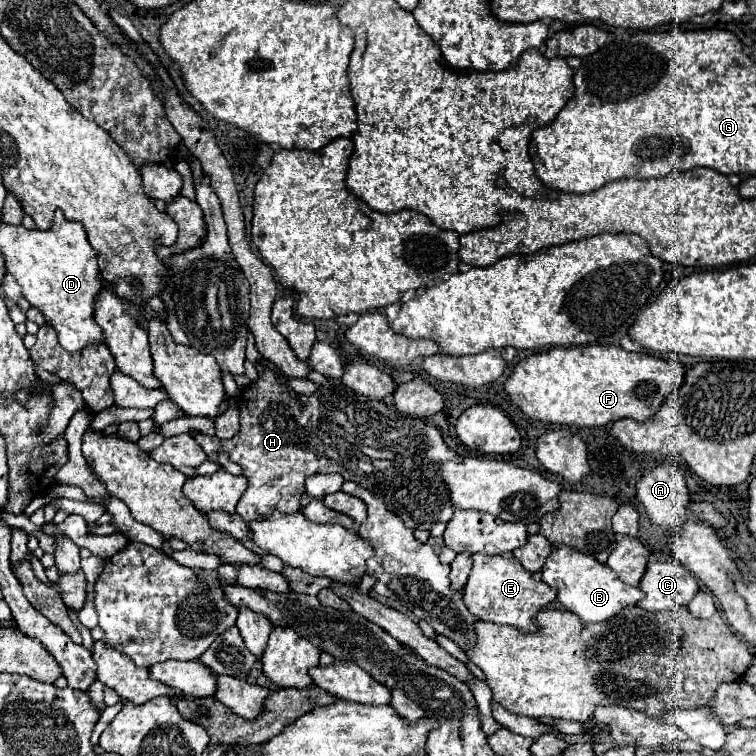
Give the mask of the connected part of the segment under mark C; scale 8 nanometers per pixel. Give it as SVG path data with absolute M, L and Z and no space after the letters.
M652 562L640 580L644 600L638 604L644 610L670 610L688 604L698 592L698 582L680 562Z

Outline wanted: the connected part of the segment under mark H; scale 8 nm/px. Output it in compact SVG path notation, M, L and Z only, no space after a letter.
M272 370L258 372L258 380L252 382L240 400L240 432L232 440L218 440L206 434L198 434L196 442L204 448L206 454L224 450L232 462L242 466L242 474L248 478L248 490L240 498L236 506L236 514L244 518L244 522L268 518L270 512L280 510L284 514L292 514L300 510L300 496L304 494L304 480L310 474L318 472L336 472L342 474L344 480L358 482L362 488L368 488L374 496L384 500L386 508L400 516L404 524L412 530L422 528L430 530L436 522L448 522L454 514L452 502L448 498L448 488L440 474L436 472L438 462L460 460L460 456L446 446L440 436L440 430L426 424L420 418L404 416L396 412L394 404L388 400L372 400L362 394L352 392L342 382L330 380L332 386L320 386L316 394L302 396L300 400L292 400L292 396L284 390L284 384Z

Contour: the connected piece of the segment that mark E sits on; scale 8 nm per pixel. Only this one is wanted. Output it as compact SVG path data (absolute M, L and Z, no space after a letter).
M474 554L474 566L468 576L468 584L464 588L464 604L484 622L496 624L510 624L520 628L522 632L538 630L534 618L540 610L544 610L550 602L556 600L556 588L534 580L534 576L524 570L524 566L516 558L502 558L502 556L484 556Z

